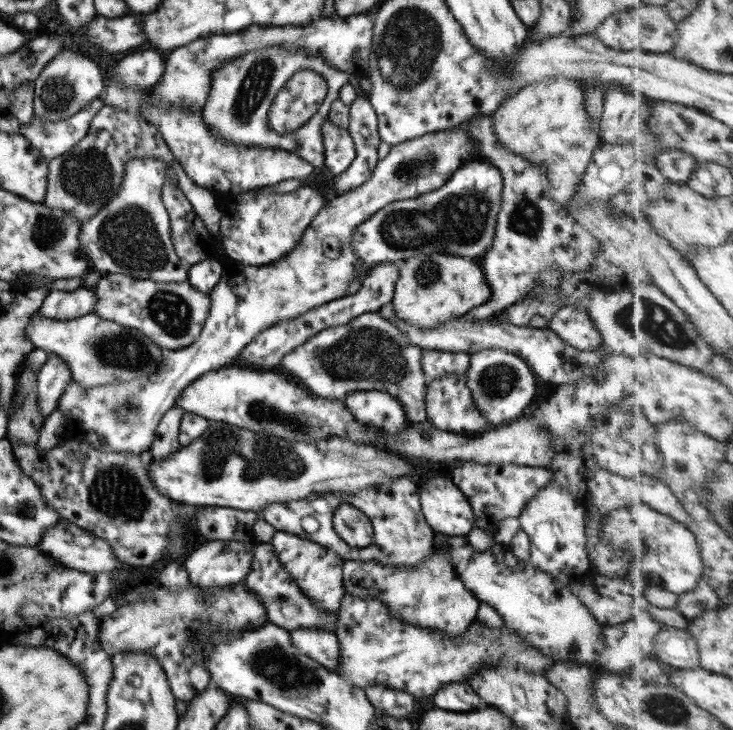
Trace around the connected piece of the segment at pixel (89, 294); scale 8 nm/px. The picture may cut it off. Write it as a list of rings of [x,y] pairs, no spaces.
[[[85,285],[73,291],[50,290],[38,308],[40,315],[56,320],[72,320],[94,313],[98,297]]]

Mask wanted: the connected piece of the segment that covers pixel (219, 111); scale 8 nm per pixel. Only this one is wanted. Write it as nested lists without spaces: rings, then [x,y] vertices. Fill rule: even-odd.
[[[268,45],[268,47],[248,51],[236,59],[230,59],[222,67],[214,69],[210,81],[210,96],[202,111],[204,123],[216,139],[228,141],[244,147],[262,147],[263,149],[282,149],[296,153],[315,167],[324,166],[325,150],[323,139],[324,122],[329,120],[330,107],[340,98],[340,90],[349,84],[351,74],[345,69],[332,67],[324,57],[308,53],[304,49]],[[312,69],[316,76],[324,77],[327,95],[315,114],[315,120],[288,134],[279,134],[271,130],[268,124],[268,112],[278,91],[285,86],[296,71]]]

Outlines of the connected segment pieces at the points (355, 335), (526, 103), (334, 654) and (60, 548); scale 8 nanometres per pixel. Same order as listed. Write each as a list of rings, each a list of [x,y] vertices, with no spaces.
[[[375,311],[318,332],[284,355],[280,365],[293,378],[298,378],[298,385],[329,400],[345,403],[351,392],[389,392],[399,401],[411,422],[422,423],[427,420],[425,392],[428,384],[421,368],[422,355],[422,348],[408,345],[403,333]]]
[[[564,77],[540,79],[504,99],[501,106],[492,113],[494,133],[502,147],[542,167],[550,182],[550,197],[563,204],[568,203],[576,194],[577,185],[588,163],[592,160],[594,150],[599,148],[603,142],[600,122],[592,123],[586,111],[584,87],[585,85],[580,81]]]
[[[300,628],[300,630],[292,630],[290,638],[304,654],[332,672],[338,671],[340,641],[335,633],[318,630],[318,628]]]
[[[65,520],[59,521],[54,528],[44,532],[38,548],[43,553],[50,553],[52,557],[66,567],[74,568],[80,572],[100,574],[100,572],[118,572],[124,568],[124,563],[114,555],[112,545],[108,541]]]

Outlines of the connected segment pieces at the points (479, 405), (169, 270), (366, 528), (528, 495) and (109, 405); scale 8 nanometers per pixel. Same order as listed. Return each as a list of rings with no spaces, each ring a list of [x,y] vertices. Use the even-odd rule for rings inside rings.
[[[500,348],[469,355],[469,370],[466,378],[478,413],[486,418],[486,422],[495,425],[502,422],[508,424],[523,417],[526,406],[536,400],[541,384],[521,356]]]
[[[158,156],[134,157],[123,167],[124,179],[116,195],[102,209],[80,226],[80,244],[90,260],[90,269],[106,274],[125,274],[135,279],[150,279],[159,283],[188,280],[188,263],[180,260],[170,236],[170,219],[162,202],[162,185],[168,182],[169,166]]]
[[[348,502],[338,506],[332,515],[332,522],[334,530],[348,546],[366,548],[374,540],[373,526],[368,516]]]
[[[458,461],[458,466],[452,470],[451,480],[470,502],[473,512],[476,514],[476,526],[496,543],[495,536],[498,532],[498,524],[508,517],[519,518],[520,513],[526,507],[526,503],[532,499],[536,492],[552,480],[553,474],[548,468],[535,468],[514,464],[504,465],[478,465],[474,461]]]
[[[472,117],[469,120],[464,120],[462,125],[454,126],[455,128],[432,132],[397,145],[392,145],[388,155],[377,162],[374,172],[370,175],[370,178],[364,182],[364,184],[353,188],[346,193],[342,193],[341,195],[334,197],[330,202],[326,203],[325,207],[322,208],[316,216],[314,216],[314,220],[310,222],[310,226],[306,228],[305,233],[301,236],[298,244],[285,257],[282,257],[271,264],[259,267],[252,266],[251,264],[243,265],[242,263],[236,262],[232,268],[228,269],[224,273],[224,277],[221,282],[219,282],[218,285],[209,292],[211,300],[209,316],[203,324],[203,329],[197,340],[193,344],[180,349],[175,349],[174,351],[170,351],[164,355],[162,358],[161,368],[156,368],[155,372],[146,374],[145,376],[136,378],[135,380],[117,382],[117,384],[94,386],[90,388],[80,387],[80,385],[75,381],[68,383],[63,394],[60,396],[58,401],[59,406],[57,407],[60,412],[62,412],[62,418],[64,418],[64,428],[66,428],[62,435],[64,440],[77,438],[82,442],[86,442],[86,444],[90,444],[94,450],[104,450],[104,452],[130,452],[130,454],[141,454],[142,452],[146,452],[146,450],[150,451],[152,440],[156,438],[156,428],[158,428],[158,424],[160,424],[162,416],[169,411],[170,408],[175,406],[175,402],[179,398],[180,394],[182,394],[183,390],[188,385],[192,384],[192,381],[197,380],[200,376],[203,376],[208,372],[226,368],[226,364],[228,364],[228,362],[232,362],[234,358],[238,358],[240,352],[248,344],[252,343],[252,340],[254,340],[258,334],[264,332],[266,328],[270,328],[270,326],[276,323],[282,323],[282,321],[296,319],[300,315],[304,314],[304,312],[308,312],[324,303],[330,302],[331,300],[347,296],[351,282],[353,282],[354,278],[358,278],[358,275],[362,275],[362,273],[364,273],[364,266],[362,266],[362,263],[364,262],[354,254],[354,250],[352,250],[352,246],[350,246],[350,241],[352,240],[354,231],[356,231],[358,226],[360,226],[360,224],[362,224],[367,218],[370,218],[370,216],[376,214],[376,212],[381,208],[388,206],[390,203],[396,202],[397,200],[413,199],[414,197],[432,192],[433,190],[438,190],[438,188],[440,188],[450,178],[450,175],[452,175],[458,167],[462,167],[464,164],[468,163],[468,161],[474,160],[477,149],[476,142],[474,142],[473,137],[469,136],[470,121],[472,121]]]

